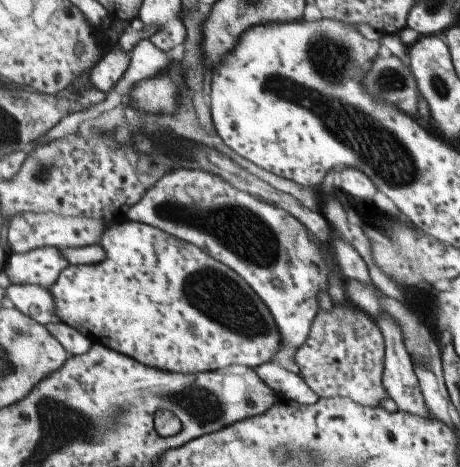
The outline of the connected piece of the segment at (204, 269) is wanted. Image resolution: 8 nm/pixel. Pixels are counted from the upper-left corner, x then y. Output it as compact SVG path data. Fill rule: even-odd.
M130 220L120 224L112 224L104 233L101 245L106 249L106 260L91 265L68 265L61 272L56 284L50 288L55 296L58 316L64 323L77 328L81 333L85 333L93 342L123 352L146 366L174 371L175 373L215 371L230 365L240 364L256 369L261 364L274 360L277 352L281 351L282 337L277 320L262 297L248 284L245 278L242 278L233 268L230 268L230 265L216 260L199 246L186 242L186 240L182 240L154 225Z

